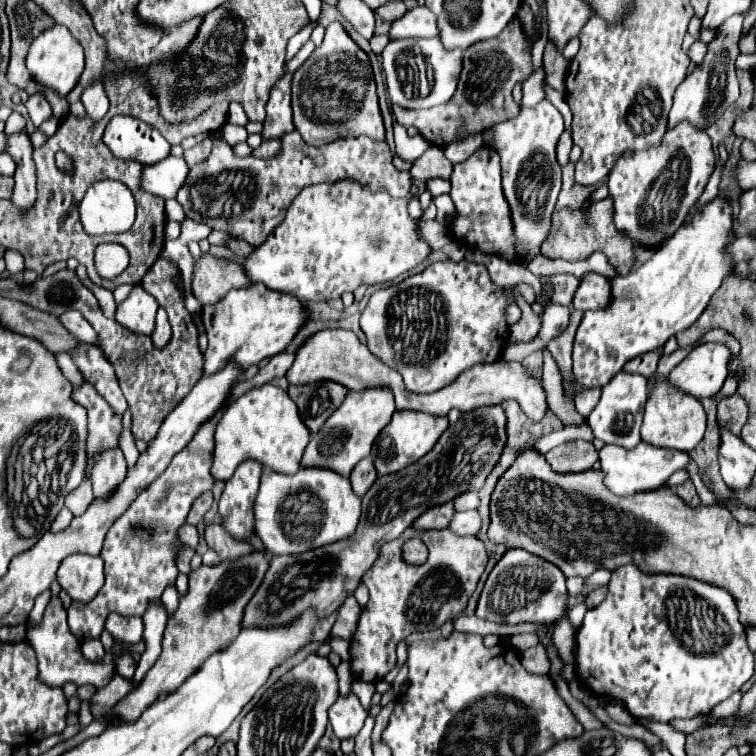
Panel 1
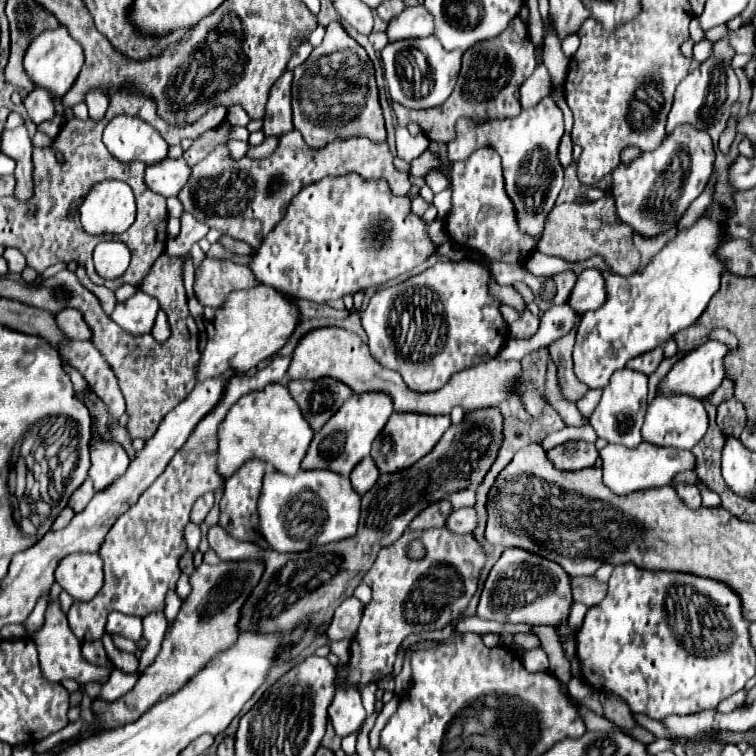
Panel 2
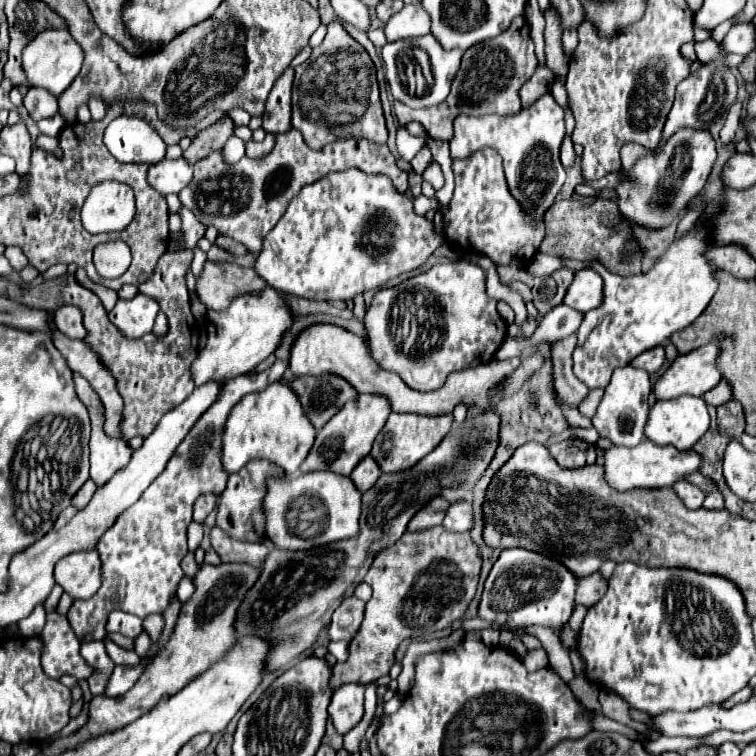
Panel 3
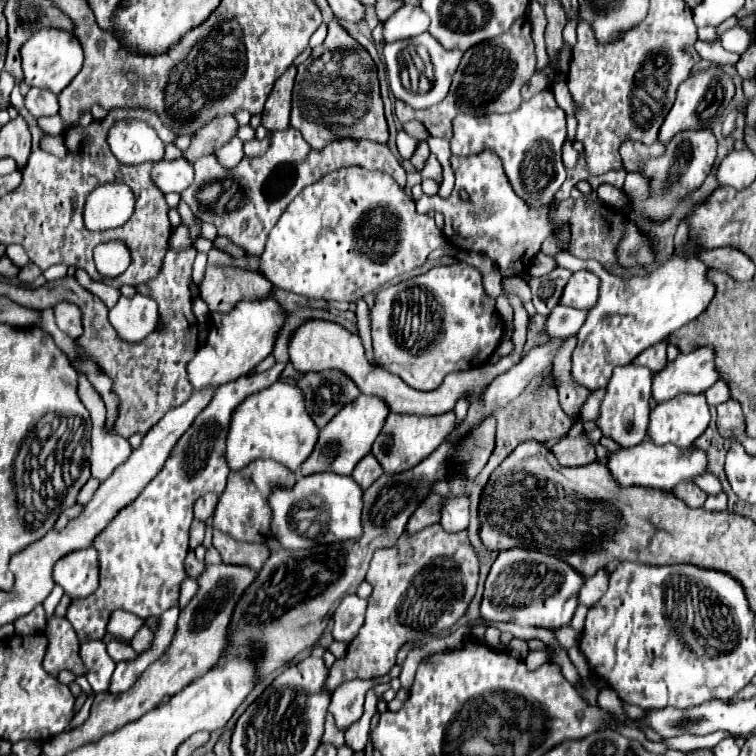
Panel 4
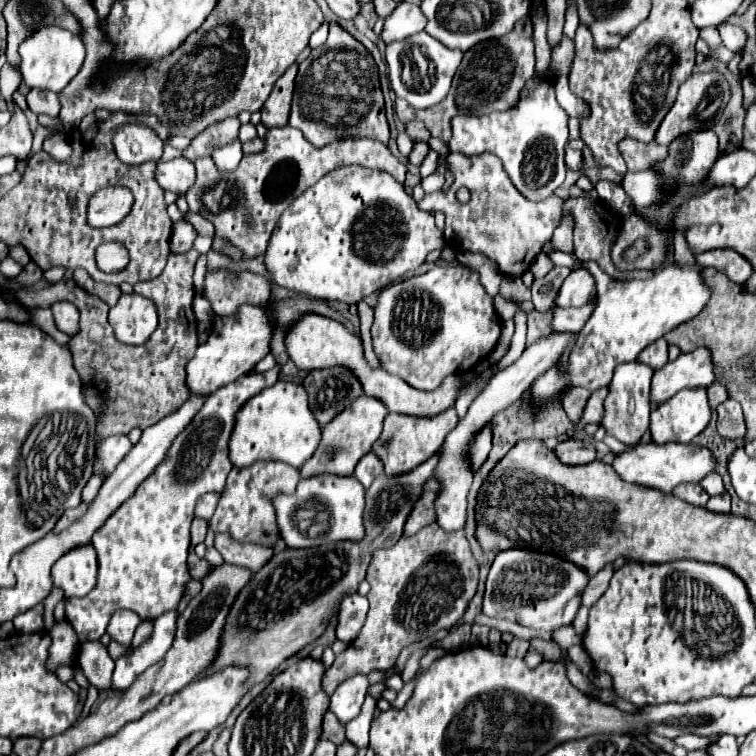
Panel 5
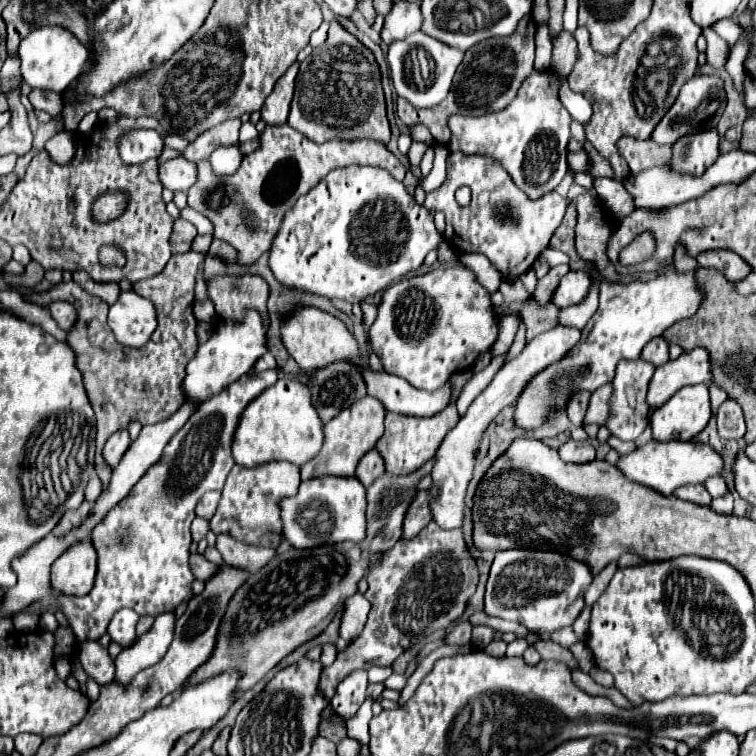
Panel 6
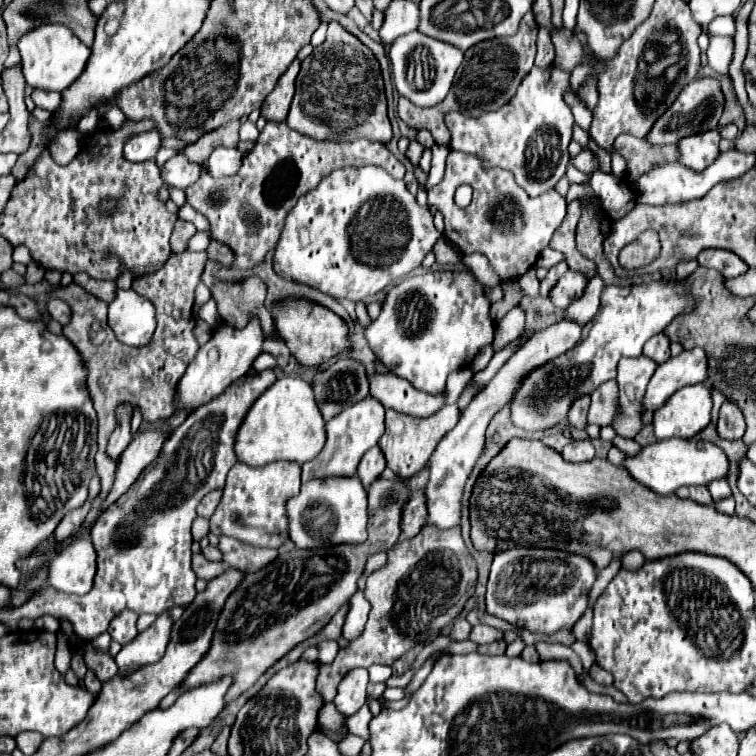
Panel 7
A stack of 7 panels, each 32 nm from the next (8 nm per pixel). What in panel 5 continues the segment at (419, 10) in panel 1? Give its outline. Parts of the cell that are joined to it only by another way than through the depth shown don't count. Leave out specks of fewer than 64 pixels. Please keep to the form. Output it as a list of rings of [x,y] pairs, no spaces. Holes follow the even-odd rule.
[[[400,2],[394,12],[386,18],[384,22],[384,30],[380,34],[380,38],[390,44],[396,40],[404,40],[416,32],[424,30],[424,14],[420,10],[418,4],[408,4],[408,2]]]

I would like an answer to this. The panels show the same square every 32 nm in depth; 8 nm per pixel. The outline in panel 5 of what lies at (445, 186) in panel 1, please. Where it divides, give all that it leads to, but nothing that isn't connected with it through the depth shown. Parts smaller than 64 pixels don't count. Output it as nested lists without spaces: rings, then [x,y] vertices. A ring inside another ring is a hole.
[[[428,150],[426,158],[424,158],[422,166],[420,166],[420,174],[422,174],[422,178],[426,178],[426,176],[430,176],[430,174],[434,172],[434,168],[436,168],[436,158],[438,158],[438,154],[436,154],[434,150]]]

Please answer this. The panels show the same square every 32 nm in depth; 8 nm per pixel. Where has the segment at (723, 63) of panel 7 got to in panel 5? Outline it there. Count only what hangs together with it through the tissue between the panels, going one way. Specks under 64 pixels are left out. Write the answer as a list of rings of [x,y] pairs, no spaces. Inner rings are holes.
[[[704,28],[704,30],[700,30],[700,38],[704,38],[704,40],[706,40],[706,44],[710,46],[710,50],[712,50],[712,52],[716,52],[720,46],[724,46],[716,28]]]

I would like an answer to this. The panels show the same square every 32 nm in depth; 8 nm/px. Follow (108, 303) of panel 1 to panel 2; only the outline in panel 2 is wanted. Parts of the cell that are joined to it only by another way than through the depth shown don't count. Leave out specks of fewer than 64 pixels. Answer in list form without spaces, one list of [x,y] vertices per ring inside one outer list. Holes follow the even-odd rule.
[[[78,266],[76,276],[78,276],[78,280],[80,280],[80,282],[90,290],[90,292],[94,292],[94,294],[98,296],[98,300],[100,300],[100,304],[102,304],[104,312],[110,316],[110,314],[112,314],[112,308],[116,306],[116,296],[114,296],[114,292],[112,292],[112,290],[108,290],[106,286],[98,286],[98,284],[94,284],[94,282],[86,276],[84,266]]]

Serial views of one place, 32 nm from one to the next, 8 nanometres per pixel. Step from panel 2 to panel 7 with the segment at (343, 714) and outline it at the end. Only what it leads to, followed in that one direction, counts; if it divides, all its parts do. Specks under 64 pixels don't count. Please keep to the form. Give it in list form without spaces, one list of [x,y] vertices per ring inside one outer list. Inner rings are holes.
[[[354,668],[348,672],[340,686],[338,694],[334,698],[334,704],[344,716],[356,714],[366,704],[366,686],[368,686],[368,670],[366,668]]]

